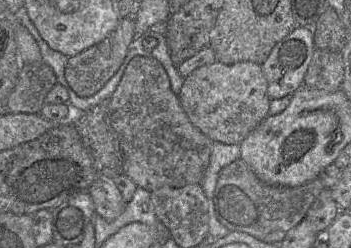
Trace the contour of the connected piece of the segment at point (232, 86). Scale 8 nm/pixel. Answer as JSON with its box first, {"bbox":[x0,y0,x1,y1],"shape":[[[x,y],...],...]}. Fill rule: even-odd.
{"bbox":[178,61,270,144],"shape":[[[214,61],[195,69],[187,77],[178,95],[180,104],[190,122],[213,142],[240,144],[268,115],[270,101],[262,65],[242,61],[224,64]]]}

